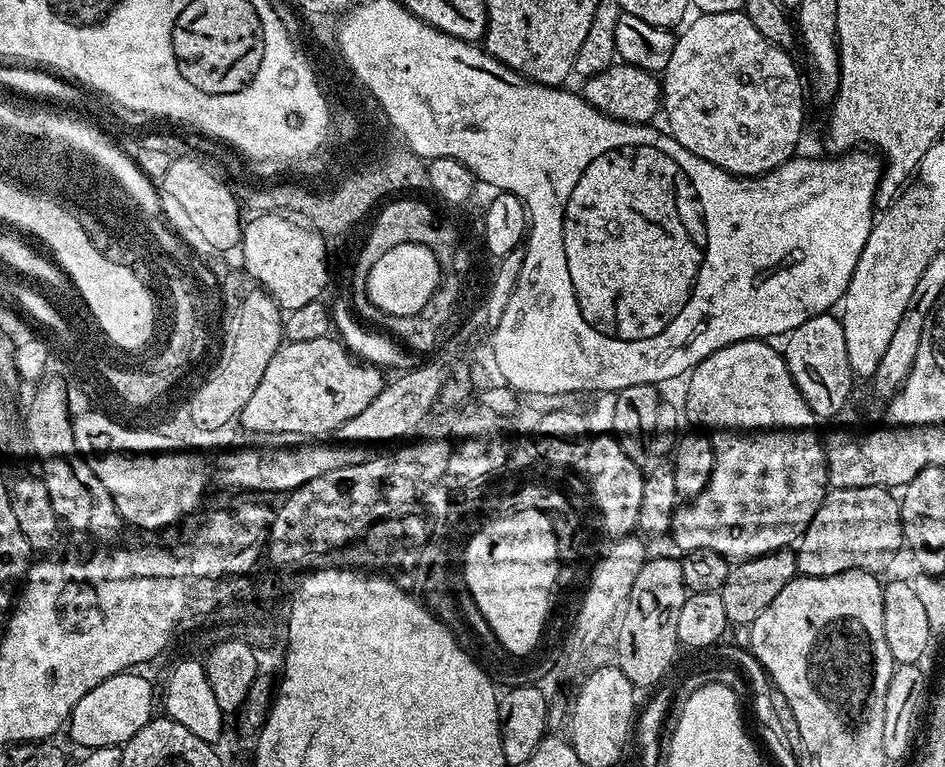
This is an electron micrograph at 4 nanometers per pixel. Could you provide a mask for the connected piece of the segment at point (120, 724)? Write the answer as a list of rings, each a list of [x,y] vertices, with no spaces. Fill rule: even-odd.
[[[129,670],[106,678],[76,703],[66,725],[66,732],[72,735],[74,743],[81,744],[84,750],[122,746],[130,738],[134,738],[134,734],[138,734],[138,730],[142,730],[142,726],[146,726],[148,720],[153,719],[152,684],[146,677],[139,676],[138,673],[139,671]]]

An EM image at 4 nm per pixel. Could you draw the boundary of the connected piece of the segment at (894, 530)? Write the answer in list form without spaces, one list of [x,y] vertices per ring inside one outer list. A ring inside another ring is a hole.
[[[844,487],[832,488],[825,493],[823,502],[819,504],[818,512],[811,519],[810,526],[801,536],[796,553],[796,569],[801,576],[808,577],[830,577],[834,574],[848,572],[850,569],[860,569],[863,572],[872,572],[876,575],[881,575],[883,571],[888,569],[896,554],[896,550],[903,547],[903,532],[901,530],[900,504],[899,499],[887,488],[882,487]]]

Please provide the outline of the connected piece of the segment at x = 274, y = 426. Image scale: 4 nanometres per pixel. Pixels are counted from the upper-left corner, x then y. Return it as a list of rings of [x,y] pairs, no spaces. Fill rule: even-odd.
[[[331,335],[313,338],[311,342],[281,343],[280,349],[270,358],[262,382],[254,389],[254,395],[242,406],[238,417],[248,432],[261,432],[268,436],[271,432],[289,432],[292,438],[328,438],[331,437],[350,418],[354,418],[384,389],[386,376],[372,363],[361,362],[344,346],[339,339]]]

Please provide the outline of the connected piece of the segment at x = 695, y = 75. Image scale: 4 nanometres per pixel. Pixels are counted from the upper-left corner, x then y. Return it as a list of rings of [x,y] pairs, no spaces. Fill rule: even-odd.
[[[742,10],[726,14],[706,12],[695,18],[697,20],[689,19],[688,29],[676,36],[674,54],[670,54],[670,62],[666,62],[662,73],[662,112],[663,115],[668,115],[667,131],[679,144],[686,146],[690,154],[698,154],[698,158],[727,172],[733,172],[735,176],[760,176],[763,172],[774,170],[779,164],[791,160],[797,155],[796,143],[799,142],[800,131],[804,128],[804,88],[800,85],[800,72],[796,69],[795,62],[788,57],[789,53],[780,45],[762,38],[762,34],[758,34],[758,29],[754,27],[754,22],[750,22],[750,18]]]

